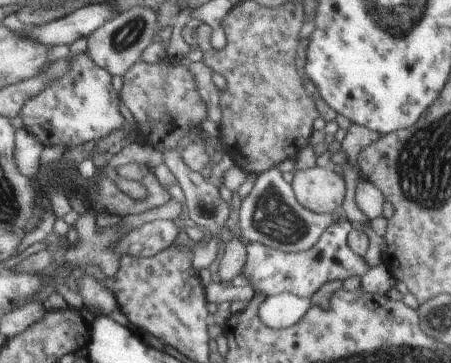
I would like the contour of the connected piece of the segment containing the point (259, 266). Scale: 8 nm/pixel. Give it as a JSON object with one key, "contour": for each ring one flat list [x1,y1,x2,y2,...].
{"contour":[[340,214,340,220,327,228,320,239,308,251,283,252,271,249,263,243,249,243,246,245,246,261,242,274,251,282,253,296,272,297,279,293,291,293,291,296,303,297,311,300,319,288,333,280,346,280,349,277,362,278,369,272,370,267,363,256,359,256,349,248,347,237,353,230,349,218]]}

